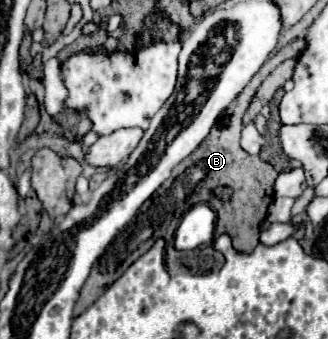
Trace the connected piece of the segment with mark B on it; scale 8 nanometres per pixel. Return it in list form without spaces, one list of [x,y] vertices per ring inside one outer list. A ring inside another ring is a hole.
[[[296,38],[292,44],[288,44],[284,50],[280,50],[278,54],[274,54],[260,70],[258,74],[248,82],[248,86],[238,94],[236,102],[232,102],[232,106],[228,106],[228,110],[224,110],[224,114],[218,118],[216,126],[210,130],[208,138],[184,160],[180,162],[180,166],[176,166],[176,170],[172,172],[172,176],[164,182],[164,186],[160,190],[156,190],[156,194],[152,194],[152,198],[148,198],[148,202],[144,202],[144,206],[140,208],[140,212],[136,214],[136,218],[132,220],[132,224],[126,226],[124,232],[120,232],[116,236],[116,240],[112,242],[112,248],[108,248],[100,260],[94,264],[86,284],[82,286],[80,298],[74,306],[74,310],[88,310],[88,306],[92,306],[92,302],[96,302],[96,298],[100,298],[100,294],[116,280],[124,274],[124,270],[138,260],[154,242],[156,238],[166,238],[166,242],[174,240],[174,232],[180,224],[180,218],[194,206],[200,202],[212,202],[212,208],[218,214],[216,220],[216,232],[228,232],[236,250],[240,252],[250,252],[256,244],[258,244],[258,236],[260,236],[260,228],[266,222],[266,212],[268,212],[268,202],[272,200],[274,194],[274,180],[278,176],[278,172],[272,168],[272,164],[264,162],[260,156],[250,156],[248,152],[244,152],[244,148],[240,146],[240,132],[242,132],[242,116],[254,96],[254,92],[258,90],[258,86],[262,84],[262,80],[284,60],[288,58],[296,58],[300,54],[300,50],[304,50],[304,40]],[[216,186],[230,186],[234,190],[232,200],[228,204],[220,204],[214,202],[216,198],[212,198],[212,188]]]

